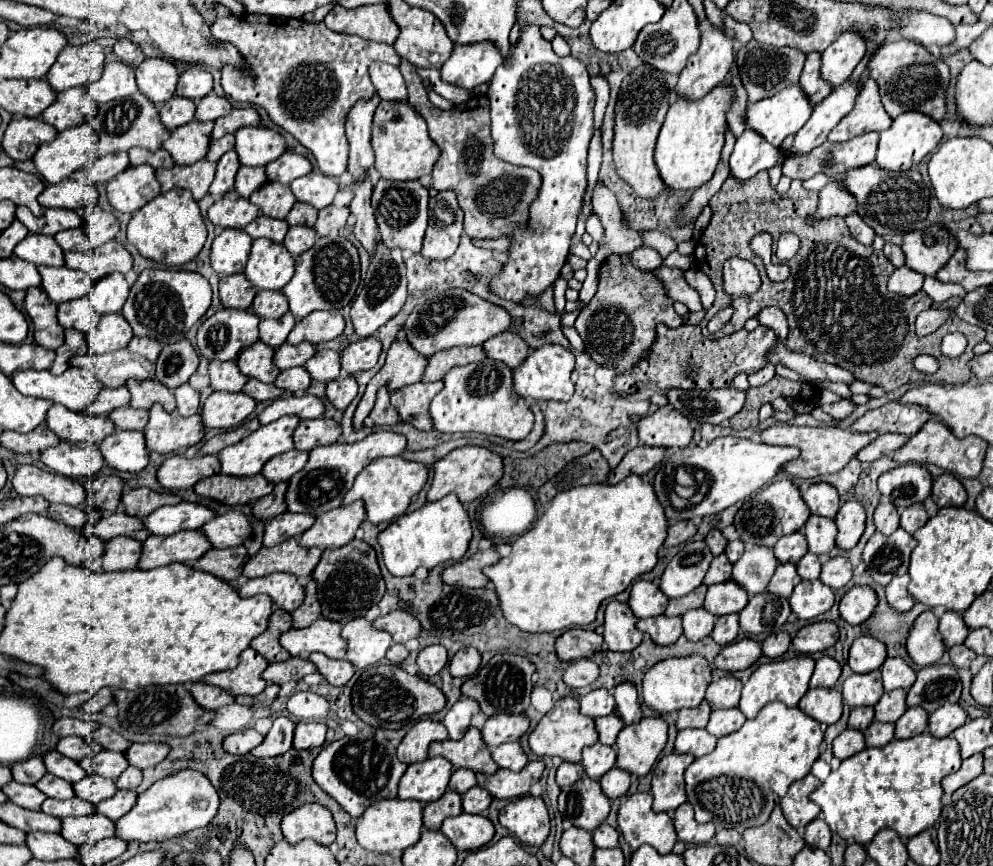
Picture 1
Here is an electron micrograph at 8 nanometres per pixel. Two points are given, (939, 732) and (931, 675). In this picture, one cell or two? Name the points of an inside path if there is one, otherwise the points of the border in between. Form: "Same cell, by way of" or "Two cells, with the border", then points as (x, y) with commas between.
Two cells, with the border (929, 715), (932, 715), (938, 708), (944, 706), (944, 704), (957, 704), (960, 702)

